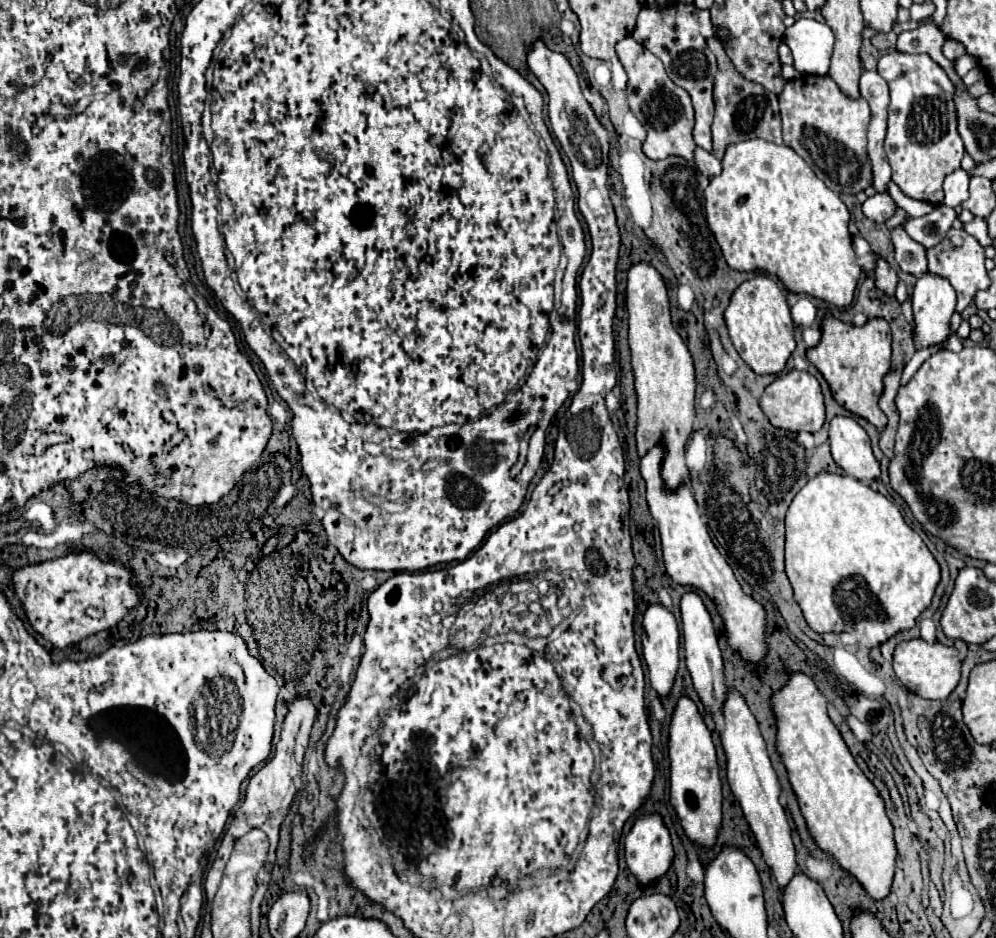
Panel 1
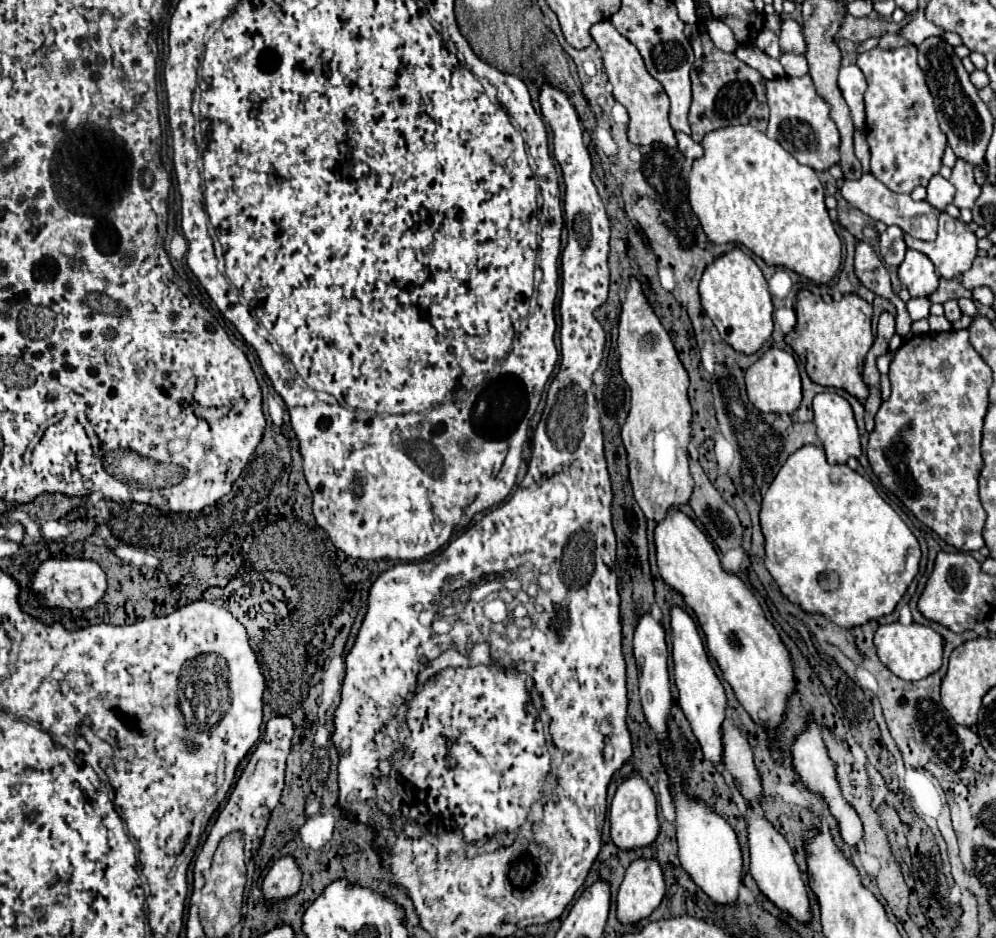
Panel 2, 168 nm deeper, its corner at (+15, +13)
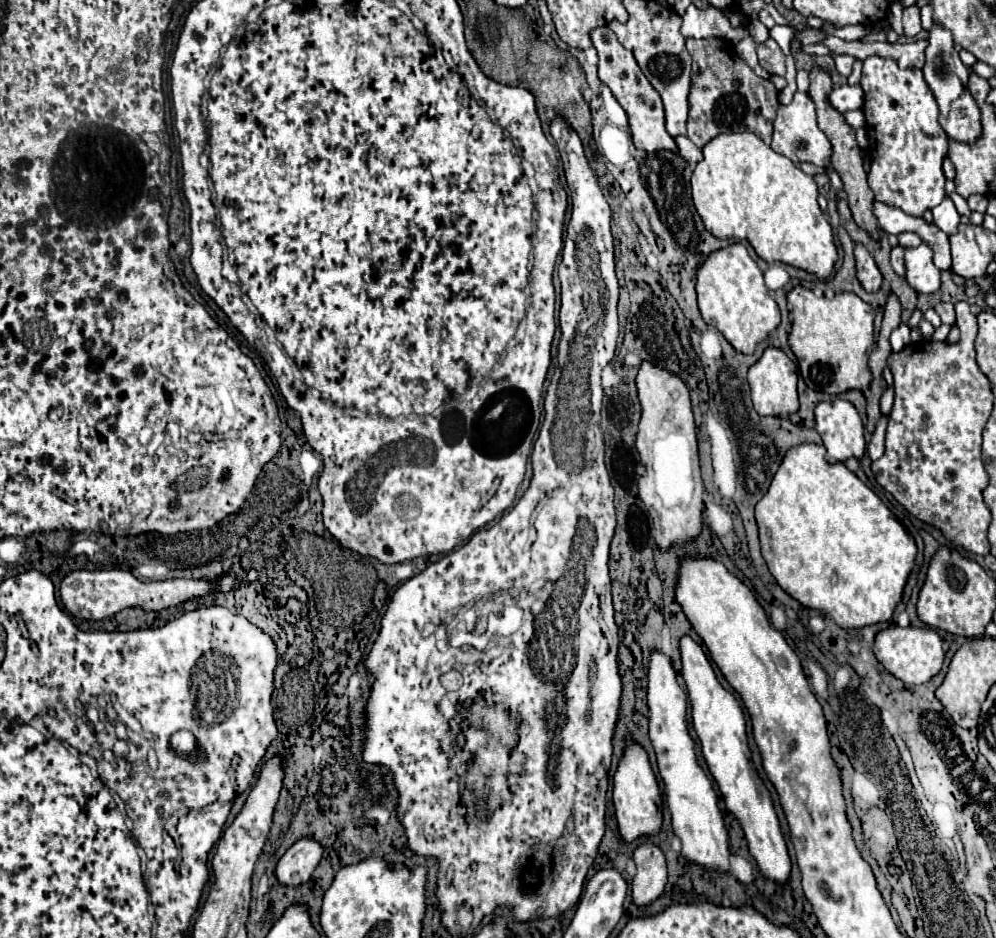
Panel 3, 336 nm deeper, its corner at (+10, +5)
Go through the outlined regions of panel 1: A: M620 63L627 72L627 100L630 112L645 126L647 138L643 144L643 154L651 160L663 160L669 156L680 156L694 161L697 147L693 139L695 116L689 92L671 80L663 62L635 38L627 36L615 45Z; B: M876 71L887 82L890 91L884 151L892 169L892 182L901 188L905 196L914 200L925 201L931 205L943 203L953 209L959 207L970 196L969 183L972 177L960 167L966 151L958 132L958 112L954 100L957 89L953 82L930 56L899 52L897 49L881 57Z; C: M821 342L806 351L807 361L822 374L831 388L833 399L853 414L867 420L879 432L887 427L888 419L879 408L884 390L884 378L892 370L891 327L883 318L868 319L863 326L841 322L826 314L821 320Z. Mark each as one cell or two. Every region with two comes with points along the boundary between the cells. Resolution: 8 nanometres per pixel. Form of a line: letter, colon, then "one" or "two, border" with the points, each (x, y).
A: one
B: two, border (959, 167), (942, 181), (943, 202)
C: one

